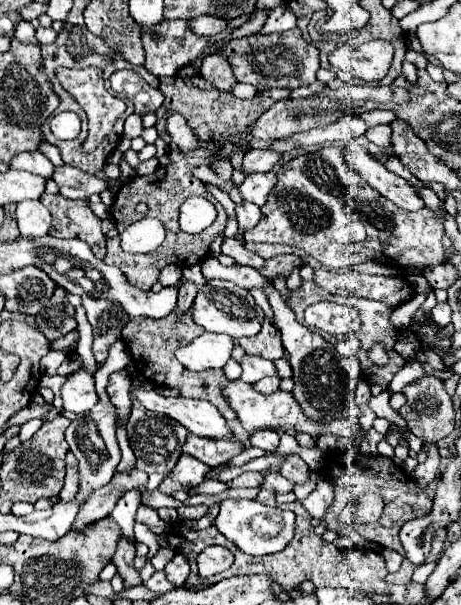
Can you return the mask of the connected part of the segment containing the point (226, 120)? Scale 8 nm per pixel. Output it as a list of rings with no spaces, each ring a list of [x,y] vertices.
[[[160,77],[160,93],[164,95],[164,103],[162,107],[156,111],[158,119],[166,119],[168,113],[180,113],[184,115],[190,125],[196,129],[198,135],[202,135],[204,139],[210,139],[210,135],[232,135],[234,131],[238,133],[246,133],[246,127],[250,127],[250,123],[254,123],[254,119],[258,119],[258,115],[262,115],[262,111],[266,111],[270,105],[276,103],[276,99],[284,99],[292,93],[292,89],[270,89],[270,91],[262,91],[258,93],[252,101],[242,101],[230,93],[220,93],[218,89],[214,89],[210,83],[206,83],[202,77],[192,77],[192,79],[180,79],[180,77]]]

